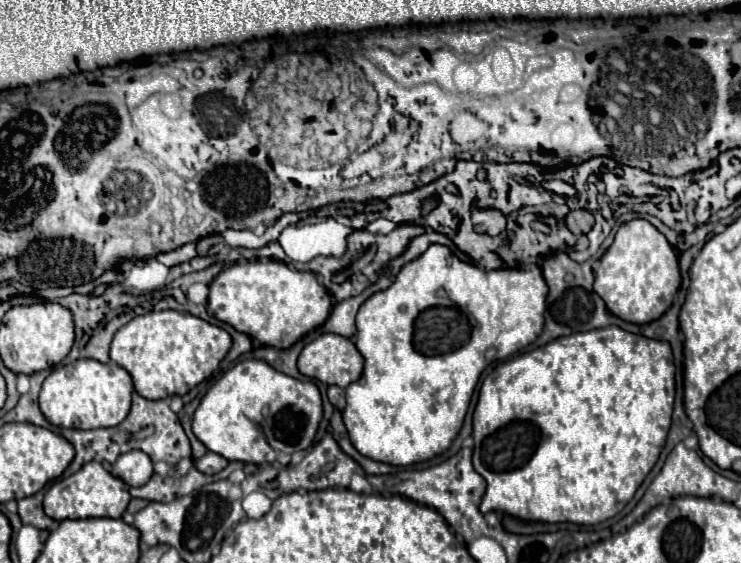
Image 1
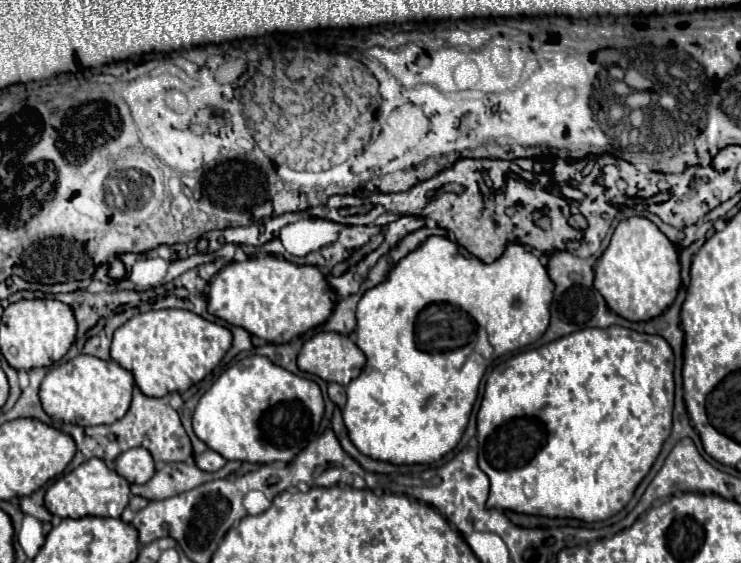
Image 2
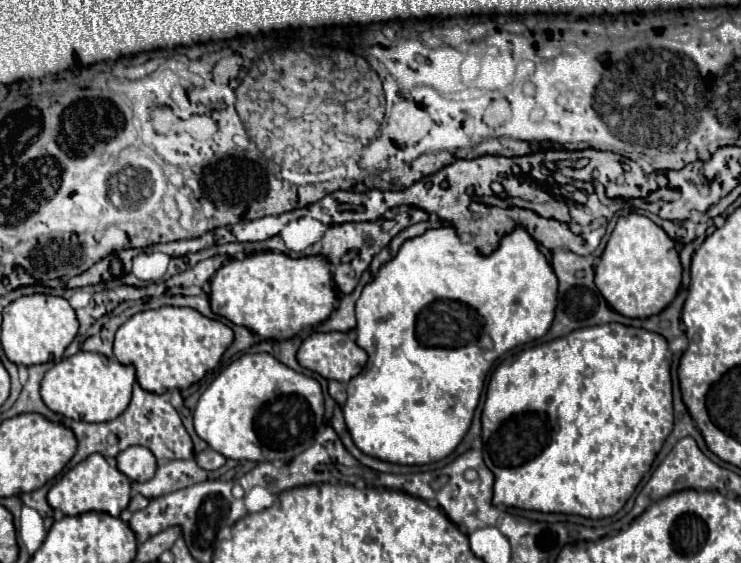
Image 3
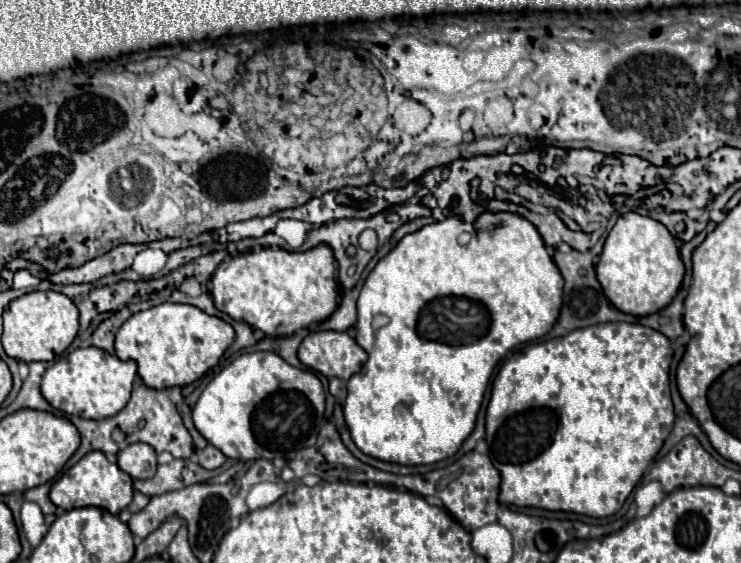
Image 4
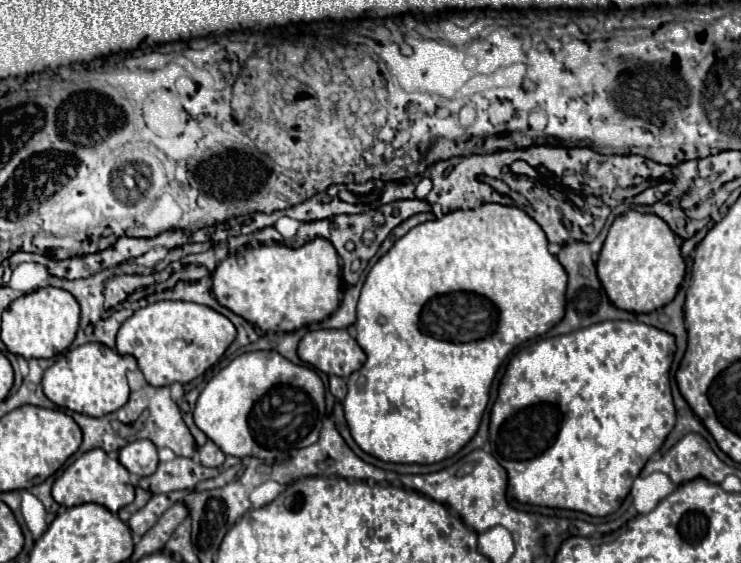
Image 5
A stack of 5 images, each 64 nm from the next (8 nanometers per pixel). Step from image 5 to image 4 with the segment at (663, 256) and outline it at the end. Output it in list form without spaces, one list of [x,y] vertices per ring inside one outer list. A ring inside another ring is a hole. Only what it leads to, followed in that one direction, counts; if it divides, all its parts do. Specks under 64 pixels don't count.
[[[628,212],[620,216],[610,230],[600,254],[600,262],[596,264],[596,276],[606,298],[620,312],[646,316],[668,306],[676,296],[682,284],[684,264],[680,260],[674,236],[660,222],[636,212]]]

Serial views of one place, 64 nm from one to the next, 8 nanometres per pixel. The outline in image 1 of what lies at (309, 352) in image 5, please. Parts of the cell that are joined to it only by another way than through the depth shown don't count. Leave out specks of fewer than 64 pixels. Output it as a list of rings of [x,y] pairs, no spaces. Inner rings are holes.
[[[322,334],[304,346],[298,358],[298,370],[302,376],[320,380],[326,386],[346,388],[360,378],[364,358],[348,338]]]

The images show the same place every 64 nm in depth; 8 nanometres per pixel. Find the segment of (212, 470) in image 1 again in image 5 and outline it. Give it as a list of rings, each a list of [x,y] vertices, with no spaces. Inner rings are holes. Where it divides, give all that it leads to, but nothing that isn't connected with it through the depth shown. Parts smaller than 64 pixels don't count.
[[[206,442],[200,452],[198,452],[198,458],[200,458],[200,464],[202,466],[208,466],[208,468],[218,468],[224,464],[224,452],[214,444],[214,442]]]

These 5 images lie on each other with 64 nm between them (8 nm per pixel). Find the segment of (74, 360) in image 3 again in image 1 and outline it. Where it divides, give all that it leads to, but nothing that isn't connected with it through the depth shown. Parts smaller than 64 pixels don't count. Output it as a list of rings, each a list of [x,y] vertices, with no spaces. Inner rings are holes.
[[[76,360],[54,368],[44,380],[40,390],[40,410],[44,418],[58,428],[114,428],[128,416],[132,392],[134,386],[130,374],[116,362],[100,364],[98,360]]]

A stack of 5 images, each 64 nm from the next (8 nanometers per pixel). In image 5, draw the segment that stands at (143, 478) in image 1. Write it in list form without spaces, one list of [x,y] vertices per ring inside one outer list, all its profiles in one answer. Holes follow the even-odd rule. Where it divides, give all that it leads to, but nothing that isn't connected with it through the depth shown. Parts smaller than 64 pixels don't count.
[[[134,440],[118,452],[120,464],[140,478],[152,476],[158,466],[158,450],[150,440]]]

